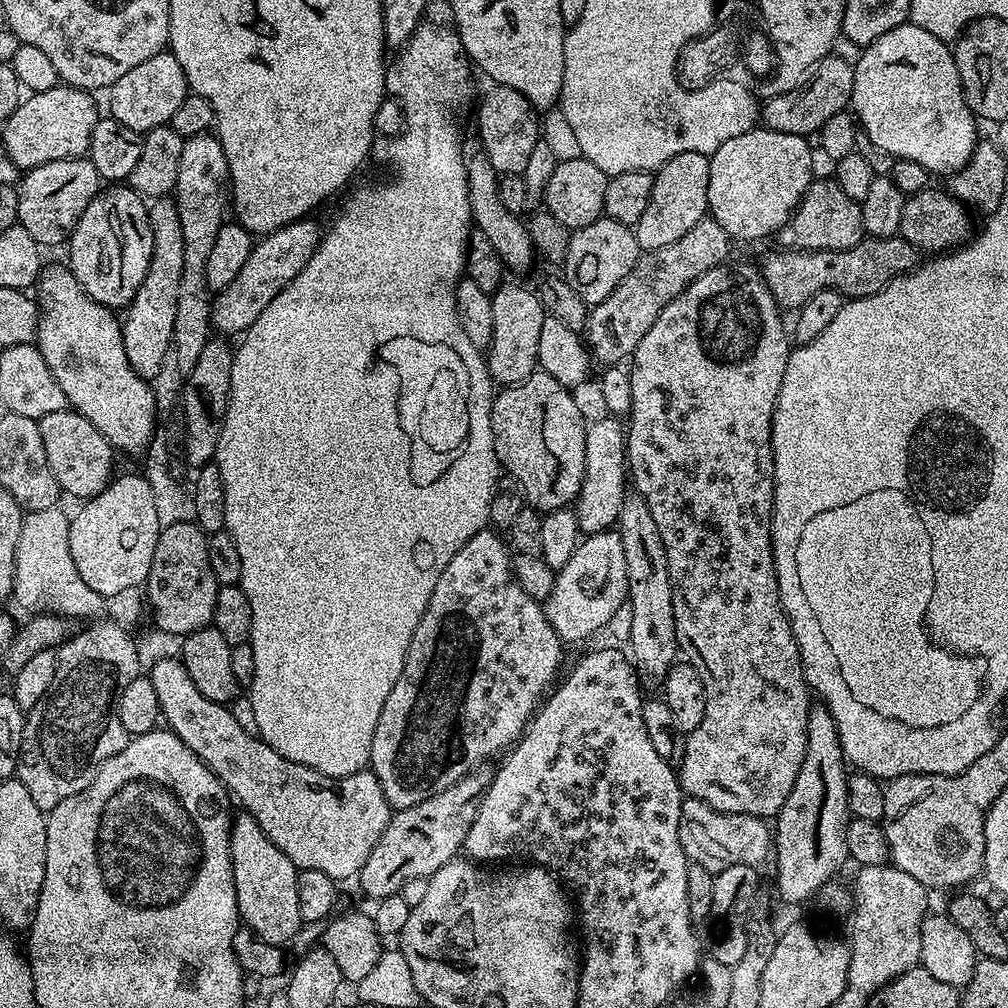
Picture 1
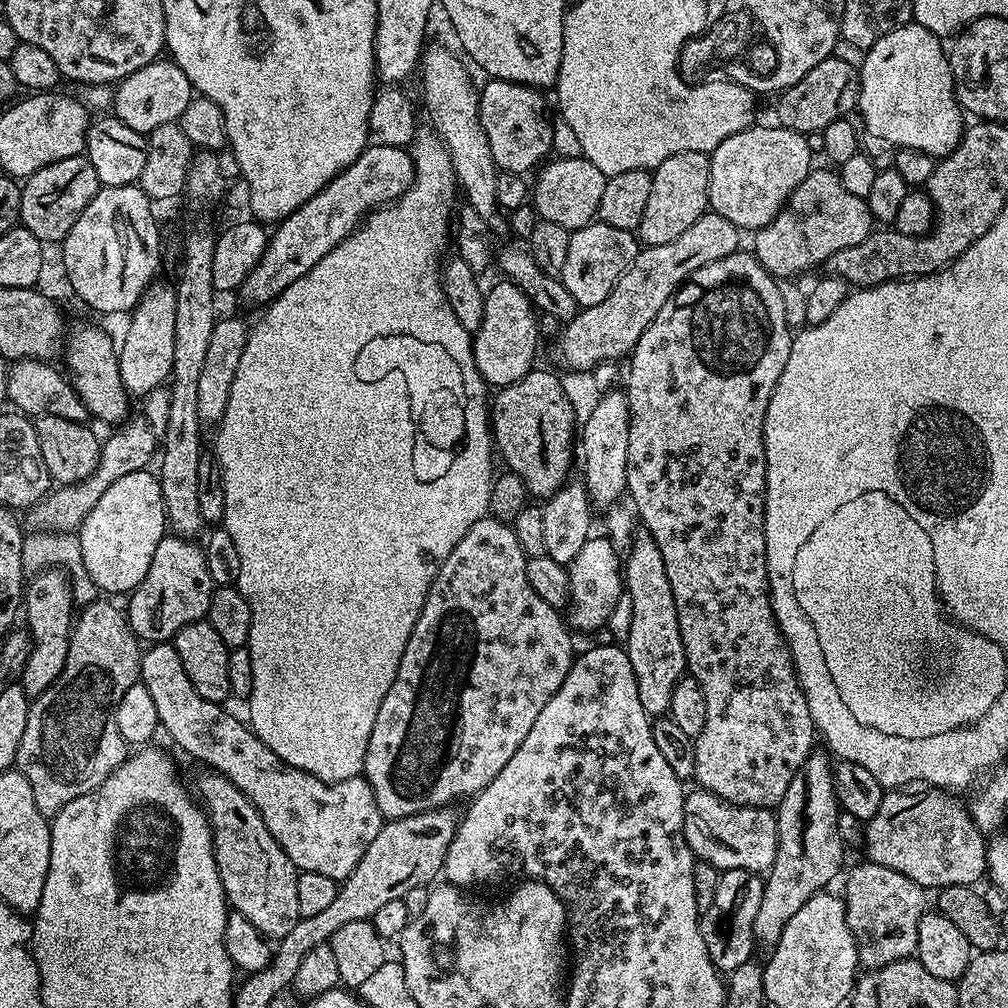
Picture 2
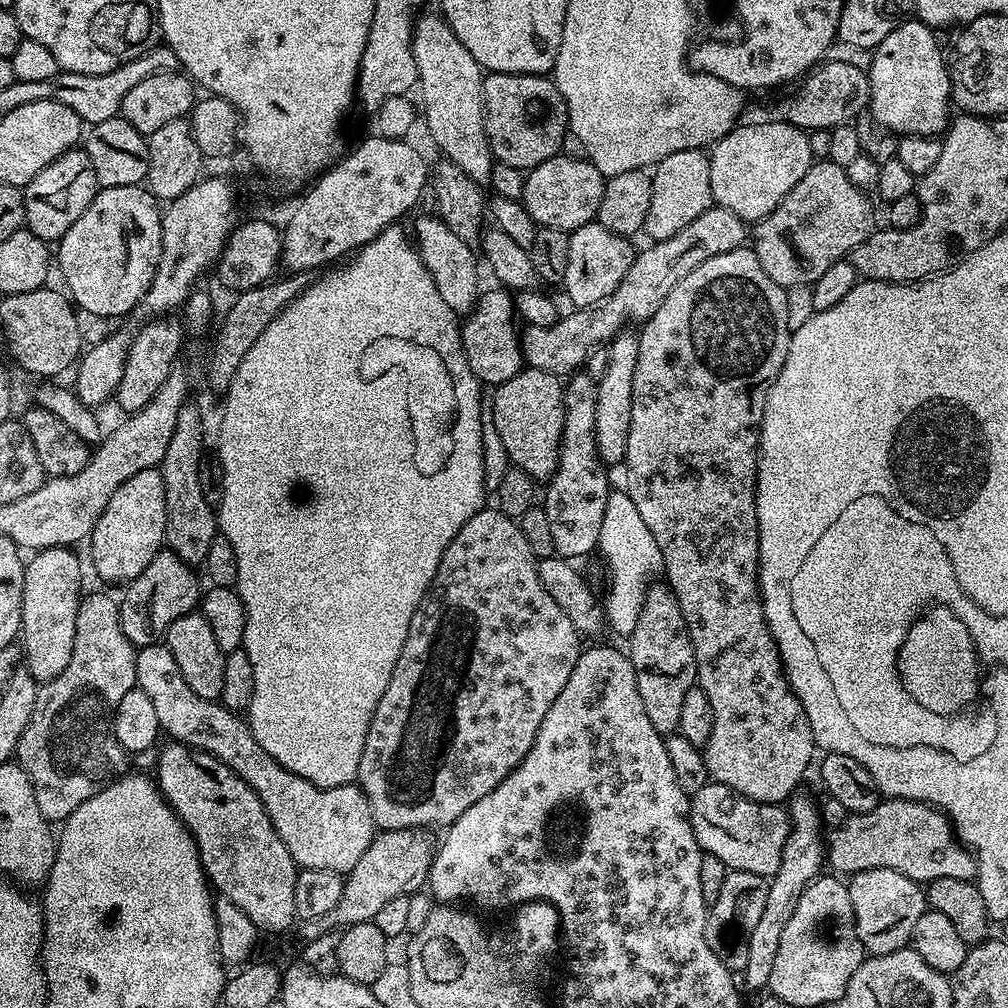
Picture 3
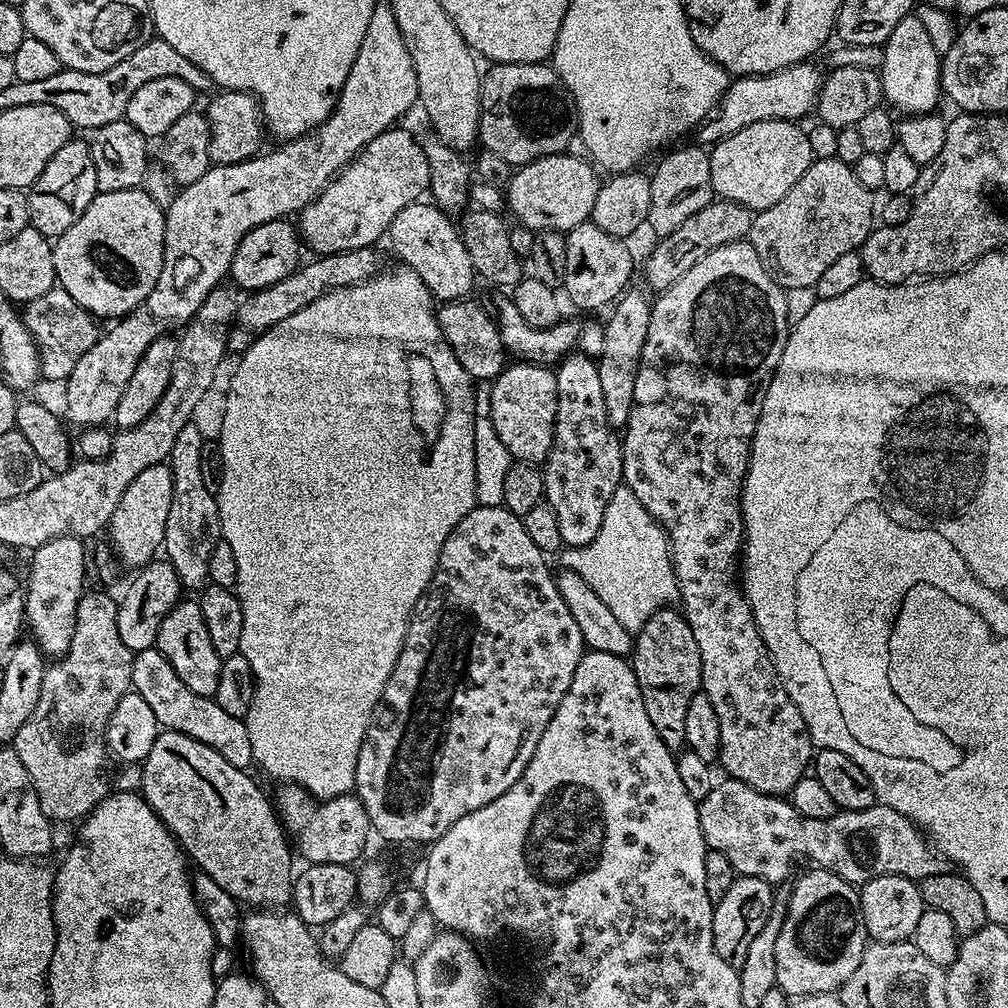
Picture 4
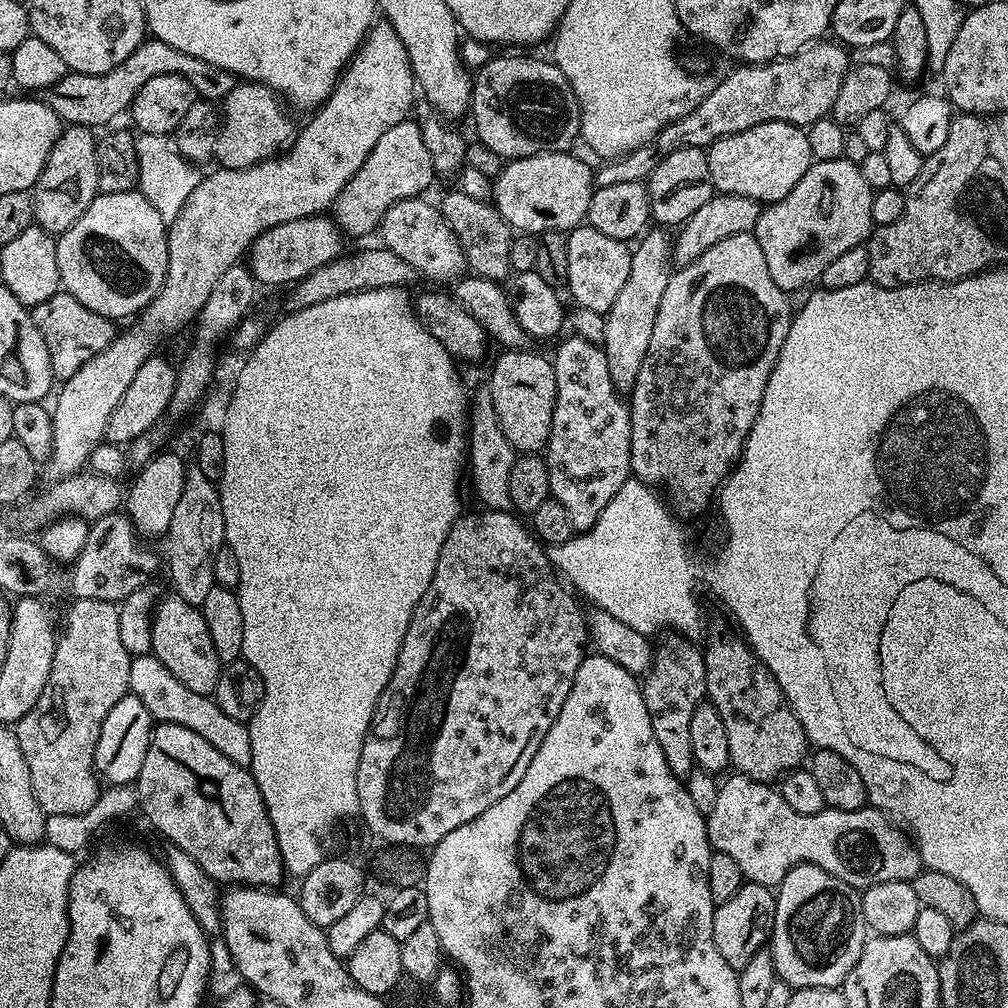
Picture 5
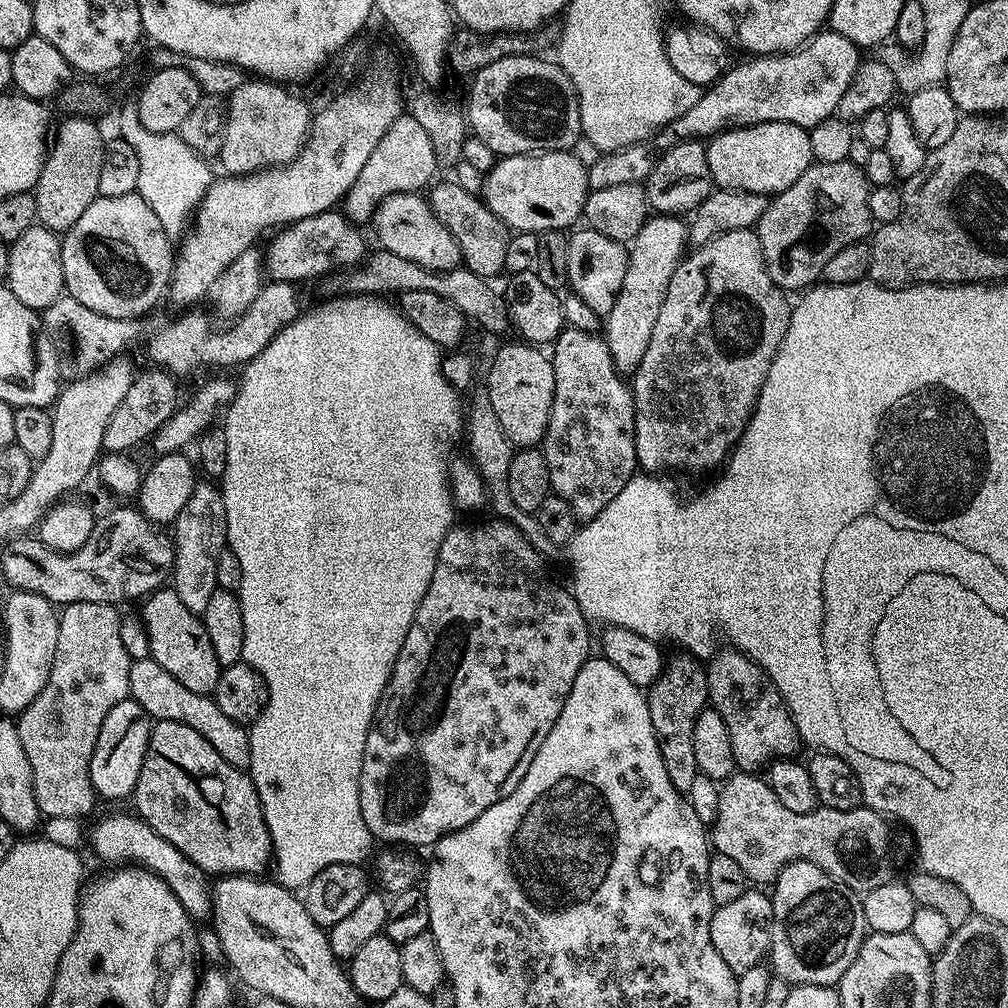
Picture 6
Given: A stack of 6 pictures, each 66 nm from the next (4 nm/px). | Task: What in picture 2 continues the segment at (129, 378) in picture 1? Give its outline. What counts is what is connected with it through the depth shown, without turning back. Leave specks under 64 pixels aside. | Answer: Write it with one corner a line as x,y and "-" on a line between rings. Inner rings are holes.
76,328
70,332
62,348
62,361
73,387
82,398
89,417
97,416
111,426
119,425
129,415
130,397
122,384
117,345
114,340
112,344
111,338
100,328

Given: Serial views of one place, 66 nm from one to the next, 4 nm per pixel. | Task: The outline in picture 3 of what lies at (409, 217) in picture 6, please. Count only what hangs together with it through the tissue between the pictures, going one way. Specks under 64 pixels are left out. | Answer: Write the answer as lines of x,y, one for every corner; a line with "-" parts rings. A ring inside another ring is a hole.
435,214
418,217
410,232
426,270
430,270
430,278
434,278
434,286
438,286
438,294
442,294
442,302
446,302
446,306
457,314
471,312
482,295
480,272
472,257
473,245
462,242
462,238
458,238
458,234
454,234
454,230
450,230
450,226
443,224

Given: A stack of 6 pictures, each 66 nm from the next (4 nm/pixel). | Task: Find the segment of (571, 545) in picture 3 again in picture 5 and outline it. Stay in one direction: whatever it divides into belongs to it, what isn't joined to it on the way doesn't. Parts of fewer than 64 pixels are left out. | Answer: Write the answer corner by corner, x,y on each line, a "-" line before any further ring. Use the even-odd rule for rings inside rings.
565,335
551,357
556,379
556,405
546,445
551,499
562,502
570,514
573,533
590,530
598,514
632,476
630,430
632,414
625,397
617,392
599,343
584,336

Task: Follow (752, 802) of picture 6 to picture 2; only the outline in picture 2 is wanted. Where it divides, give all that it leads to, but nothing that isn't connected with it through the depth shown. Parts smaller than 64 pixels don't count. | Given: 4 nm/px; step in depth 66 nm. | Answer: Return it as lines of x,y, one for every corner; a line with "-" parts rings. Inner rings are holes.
693,787
684,798
684,837
697,860
710,862
714,867
727,870
750,870
767,873
778,850
776,814
771,808
755,808
731,804
718,794
-
948,790
885,791
878,814
866,821
864,828
862,844
863,847
868,847
867,859
873,864
898,870
898,874
906,874
906,878
910,878
925,890
939,890
959,884
979,885
979,880
985,879
988,870
986,836
972,820
969,805
963,804
956,796
959,795

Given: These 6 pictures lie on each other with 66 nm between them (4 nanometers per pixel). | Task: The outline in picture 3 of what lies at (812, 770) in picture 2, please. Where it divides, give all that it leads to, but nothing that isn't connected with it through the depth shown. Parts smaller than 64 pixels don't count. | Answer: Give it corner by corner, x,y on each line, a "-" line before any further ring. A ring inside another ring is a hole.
793,795
787,805
790,831
786,838
786,846
782,850
782,862
776,875
768,880
762,919
756,923
750,934
750,951
742,973
742,979
748,988
767,989
770,973
774,971
774,961
778,955
778,942
782,942
782,930
786,930
786,922
790,922
790,917
794,915
794,906
798,906
798,898
802,898
809,884
821,875
823,868
820,867
825,867
826,864
826,836
823,831
820,833
822,821
817,801
800,795

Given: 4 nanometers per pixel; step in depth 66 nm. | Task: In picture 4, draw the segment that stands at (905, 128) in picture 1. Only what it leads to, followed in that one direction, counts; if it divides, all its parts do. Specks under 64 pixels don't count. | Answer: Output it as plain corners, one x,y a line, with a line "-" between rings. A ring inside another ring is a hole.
909,14
894,26
890,38
882,45
884,57
878,69
880,91
883,99
900,114
928,114
939,100
942,100
940,87
940,66
942,53
934,50
934,42
930,42
930,34
926,34
926,26
919,15

